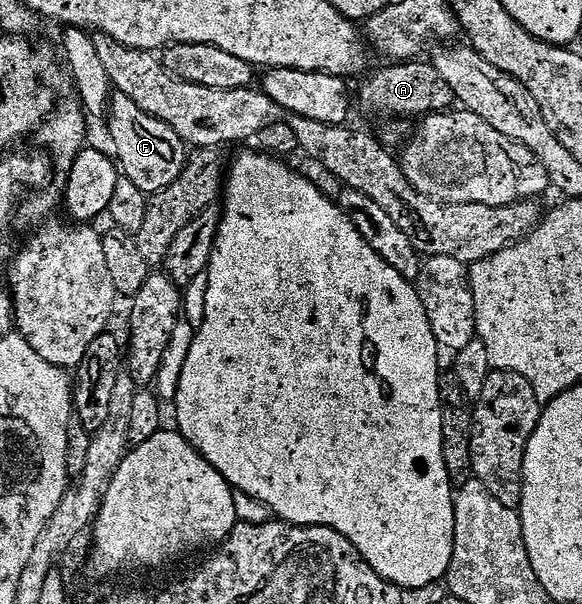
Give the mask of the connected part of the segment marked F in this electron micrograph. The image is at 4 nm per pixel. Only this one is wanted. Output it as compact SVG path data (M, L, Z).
M115 91L107 102L105 122L111 145L115 148L118 168L126 180L137 183L141 191L148 195L160 193L179 178L183 164L187 161L188 146L161 119L141 111L129 95Z

